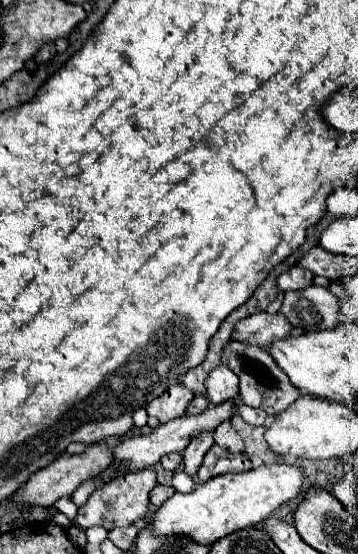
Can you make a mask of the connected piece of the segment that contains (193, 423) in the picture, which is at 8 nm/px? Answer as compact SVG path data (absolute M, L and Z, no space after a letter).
M228 400L228 402L222 402L222 406L208 406L206 412L202 412L198 416L180 416L180 418L174 418L174 420L158 426L156 430L152 430L146 436L140 434L140 436L122 440L118 446L114 446L114 462L120 466L122 472L134 472L134 470L142 470L142 468L148 468L148 466L160 462L160 458L164 454L182 452L190 444L192 436L202 434L202 432L214 432L222 422L230 420L236 414L236 404L238 404L236 400Z

